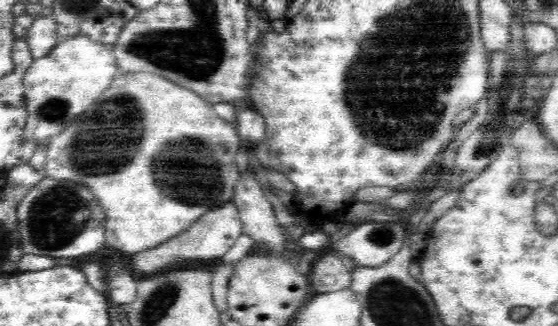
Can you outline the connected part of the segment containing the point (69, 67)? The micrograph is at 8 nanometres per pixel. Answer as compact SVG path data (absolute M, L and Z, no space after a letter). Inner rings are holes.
M37 16L33 25L23 37L27 41L34 59L31 68L27 69L22 82L25 97L24 105L27 111L27 124L23 128L23 139L25 141L39 142L42 146L53 139L57 132L70 127L71 122L77 116L82 115L111 86L113 79L121 74L109 44L99 44L99 42L91 40L87 35L77 35L58 42L56 26L57 22L52 16Z

